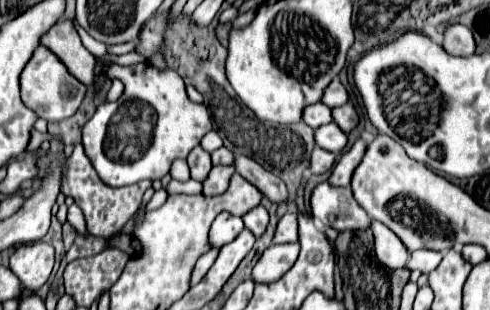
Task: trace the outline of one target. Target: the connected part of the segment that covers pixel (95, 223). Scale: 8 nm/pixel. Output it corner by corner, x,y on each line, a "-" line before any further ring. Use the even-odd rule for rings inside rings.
76,145
74,153
68,157
68,169
66,169
66,175
62,179
62,193
64,195
72,195
74,201
76,201
76,205
84,211
88,233
100,235
104,239
108,239
110,235
122,231
122,227
138,211
142,195
144,195
144,191
148,187
152,187
152,181
140,181
140,183
134,183
134,185
128,185
128,187
118,187
118,189
106,185
98,177
98,173
94,171
94,167
90,165
88,157
84,155
82,145
-
126,211
128,211
128,215
122,215

